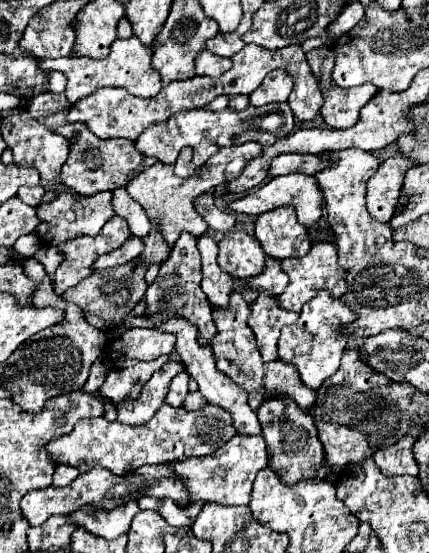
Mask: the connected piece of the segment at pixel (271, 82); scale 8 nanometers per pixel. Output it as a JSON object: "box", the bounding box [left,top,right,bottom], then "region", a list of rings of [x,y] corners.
{"box":[249,70,293,106],"region":[[[273,70],[265,76],[261,86],[249,96],[251,106],[263,106],[269,102],[287,102],[291,94],[293,82],[291,76],[287,76],[285,70]]]}

